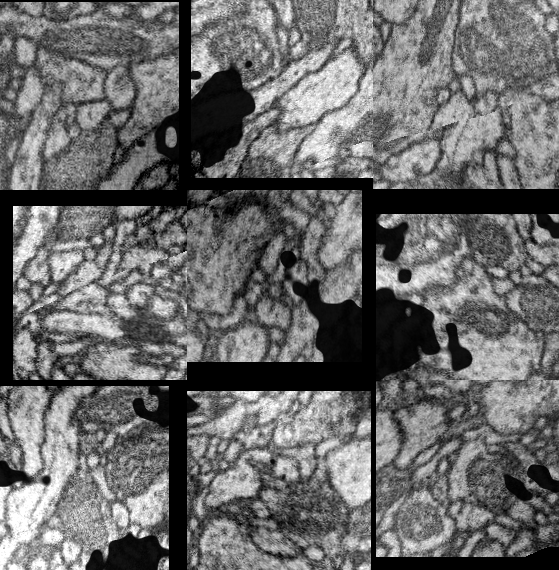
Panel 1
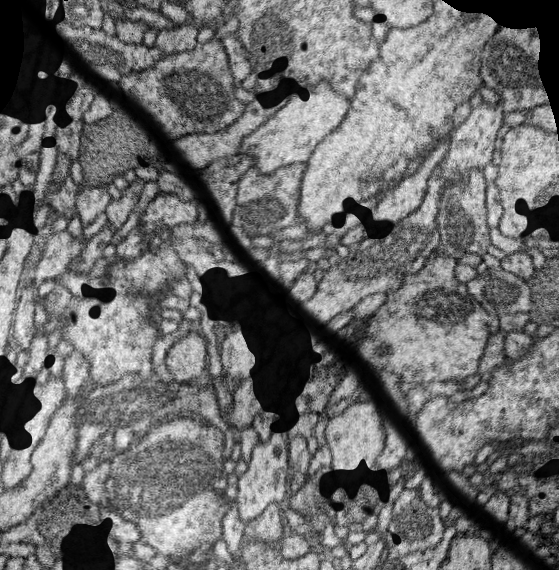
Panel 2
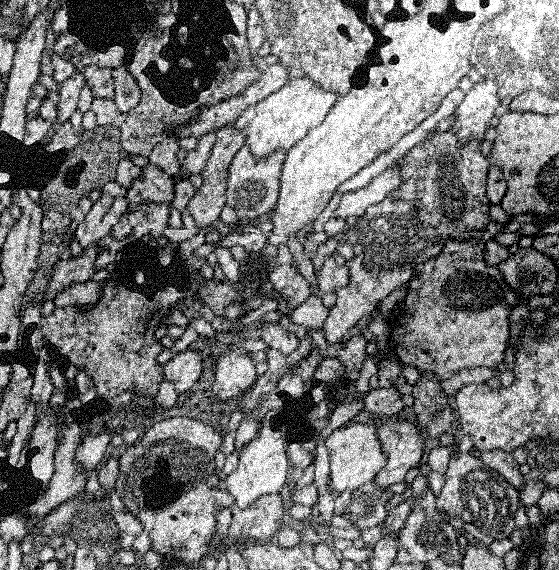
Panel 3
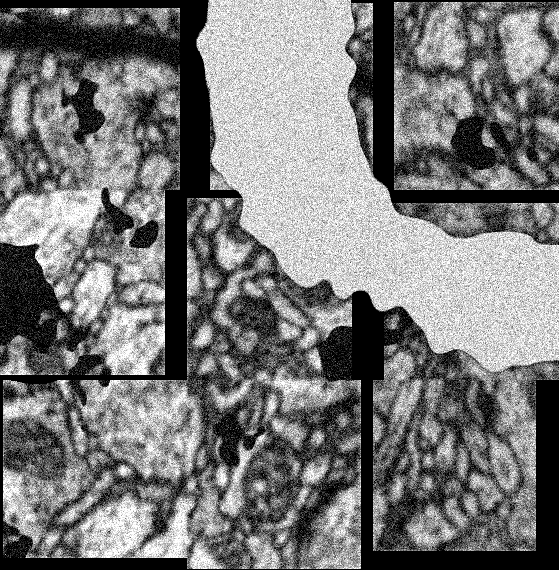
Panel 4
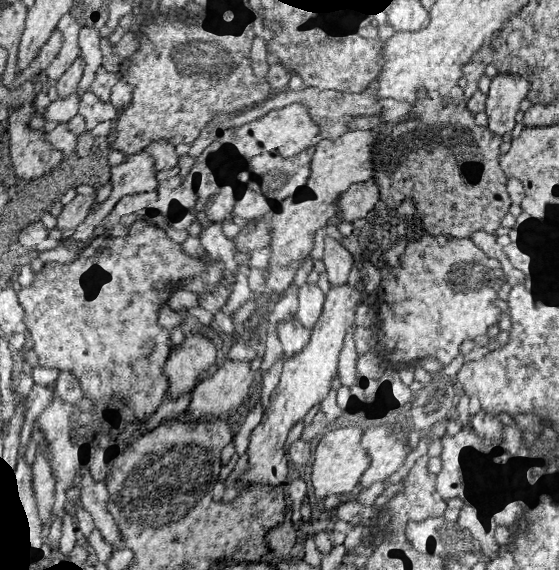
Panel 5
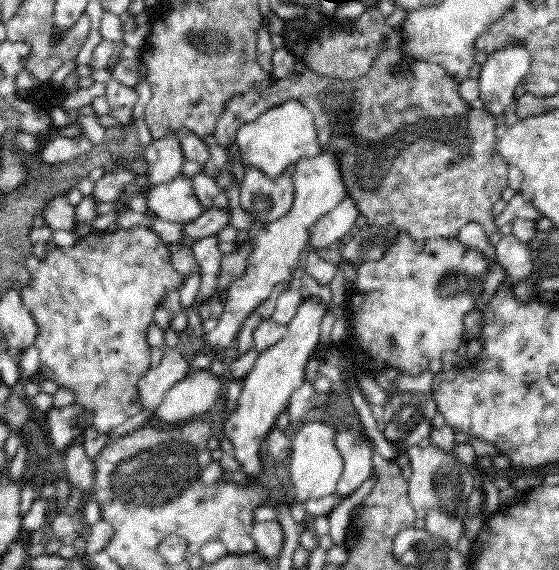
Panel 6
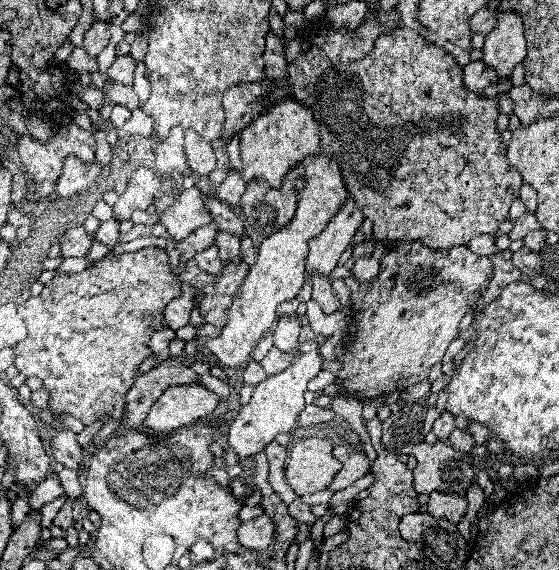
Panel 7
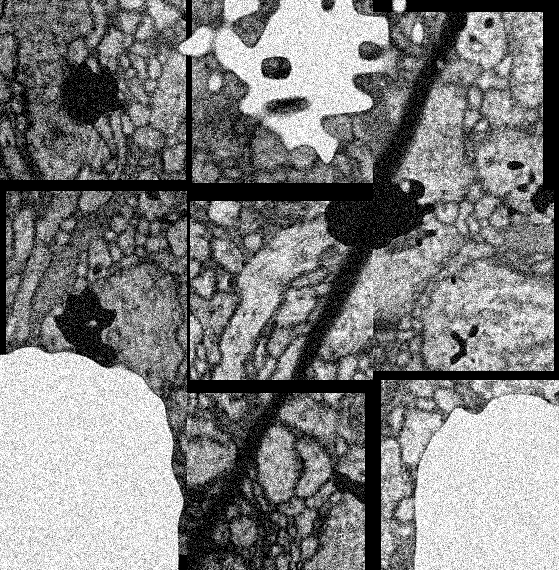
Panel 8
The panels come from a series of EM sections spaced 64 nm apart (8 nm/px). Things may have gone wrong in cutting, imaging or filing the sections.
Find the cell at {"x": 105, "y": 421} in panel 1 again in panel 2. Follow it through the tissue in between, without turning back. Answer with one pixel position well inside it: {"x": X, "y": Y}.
{"x": 136, "y": 403}

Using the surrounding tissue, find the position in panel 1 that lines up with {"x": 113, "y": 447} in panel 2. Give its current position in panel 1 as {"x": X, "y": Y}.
{"x": 104, "y": 443}

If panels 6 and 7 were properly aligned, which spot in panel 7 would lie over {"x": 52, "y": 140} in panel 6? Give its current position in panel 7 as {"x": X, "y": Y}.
{"x": 62, "y": 156}

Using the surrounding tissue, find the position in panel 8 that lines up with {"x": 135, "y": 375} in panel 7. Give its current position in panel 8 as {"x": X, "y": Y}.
{"x": 165, "y": 390}

